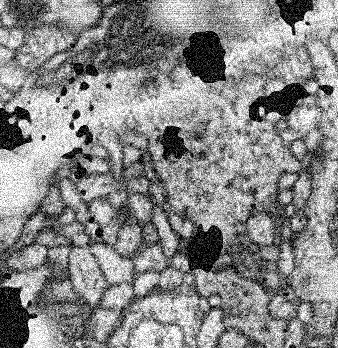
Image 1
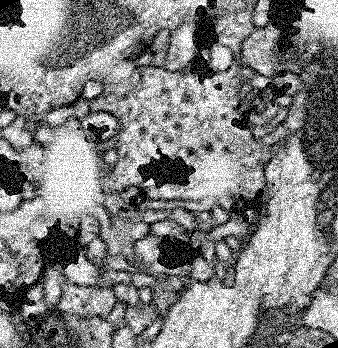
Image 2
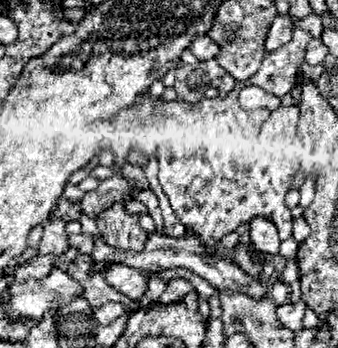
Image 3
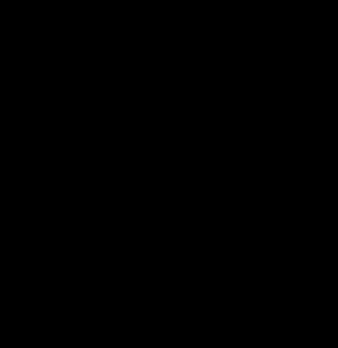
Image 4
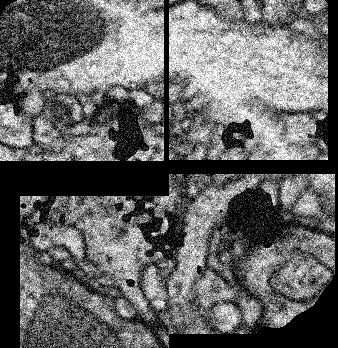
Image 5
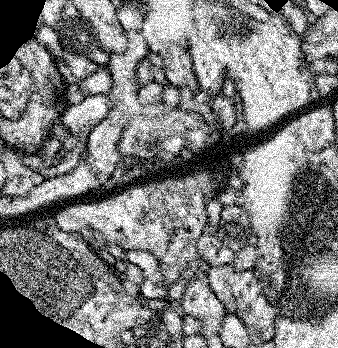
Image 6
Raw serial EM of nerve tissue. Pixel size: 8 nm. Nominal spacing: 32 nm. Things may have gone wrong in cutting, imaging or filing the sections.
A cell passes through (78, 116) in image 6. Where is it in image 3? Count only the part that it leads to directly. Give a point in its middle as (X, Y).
(127, 280)

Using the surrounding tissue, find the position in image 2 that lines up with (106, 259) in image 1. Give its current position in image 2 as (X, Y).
(93, 278)

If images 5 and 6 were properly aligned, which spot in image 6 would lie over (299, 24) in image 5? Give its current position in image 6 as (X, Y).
(300, 22)

